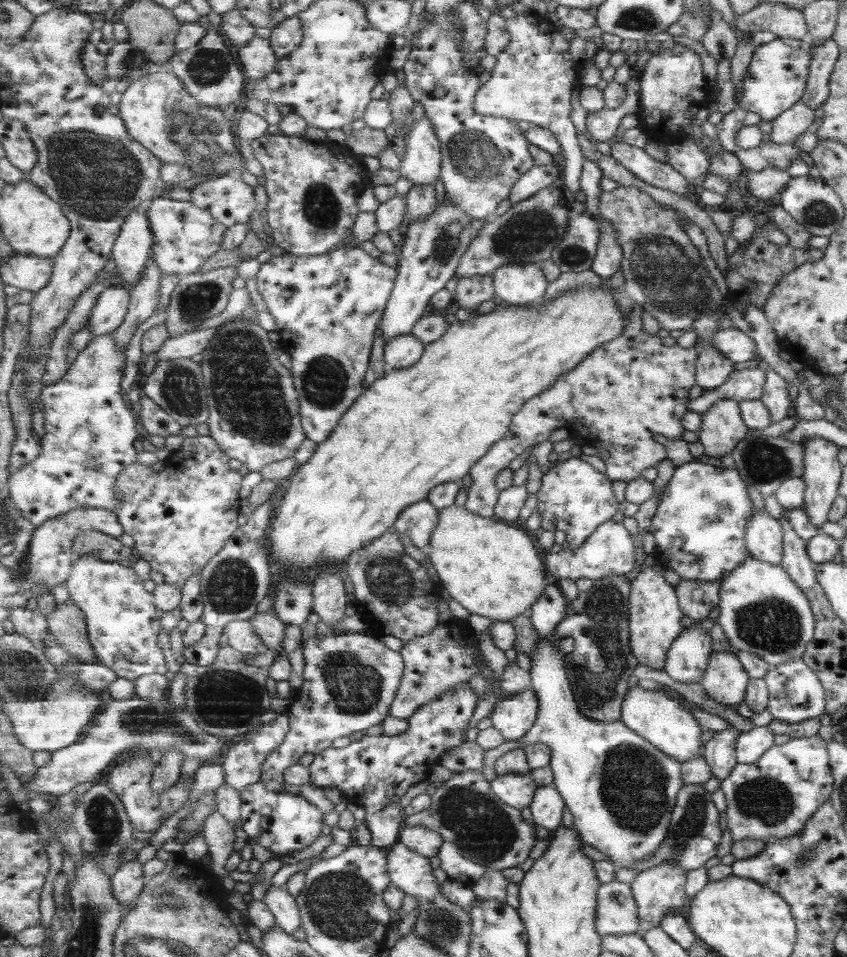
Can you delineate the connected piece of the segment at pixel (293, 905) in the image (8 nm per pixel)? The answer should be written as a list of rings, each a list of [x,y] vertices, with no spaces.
[[[268,886],[264,902],[276,915],[279,926],[290,935],[304,926],[302,909],[294,894],[290,894],[286,886]]]

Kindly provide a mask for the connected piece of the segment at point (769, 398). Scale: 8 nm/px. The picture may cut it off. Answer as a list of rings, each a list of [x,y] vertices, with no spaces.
[[[764,367],[765,384],[759,399],[772,415],[772,423],[778,422],[793,412],[794,402],[788,395],[788,382],[772,368]]]

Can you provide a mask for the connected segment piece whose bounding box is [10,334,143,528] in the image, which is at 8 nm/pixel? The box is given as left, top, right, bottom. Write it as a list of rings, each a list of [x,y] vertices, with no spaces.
[[[108,334],[92,340],[89,347],[79,354],[68,375],[45,386],[41,397],[46,428],[46,434],[42,437],[44,452],[32,465],[10,476],[14,502],[36,528],[60,514],[78,510],[82,506],[108,509],[112,512],[122,506],[122,499],[116,491],[118,477],[139,462],[136,440],[143,438],[138,435],[138,414],[126,406],[126,400],[121,394],[124,367],[125,351],[118,347],[113,334]]]

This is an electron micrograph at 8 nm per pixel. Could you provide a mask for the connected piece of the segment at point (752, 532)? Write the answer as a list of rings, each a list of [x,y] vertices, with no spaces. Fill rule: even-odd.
[[[766,510],[754,512],[746,526],[746,549],[754,558],[778,566],[782,562],[782,525]]]

